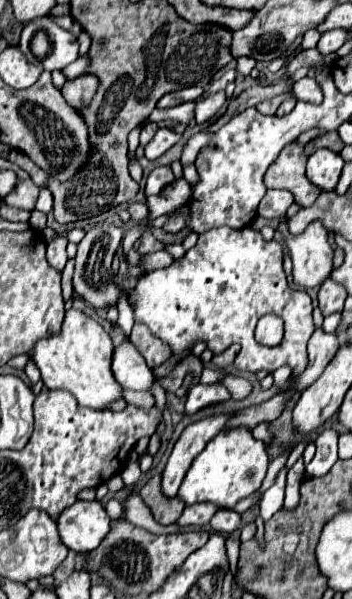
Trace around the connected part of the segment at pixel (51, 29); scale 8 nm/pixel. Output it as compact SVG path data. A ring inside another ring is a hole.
M48 17L30 21L20 33L20 45L18 47L30 59L30 63L40 63L46 71L64 69L66 65L70 65L78 57L78 41L76 41L76 37L72 33L68 33L66 29L50 23ZM36 31L44 31L48 35L48 39L50 39L50 45L52 45L50 53L42 61L38 61L30 51L30 41L32 41Z

